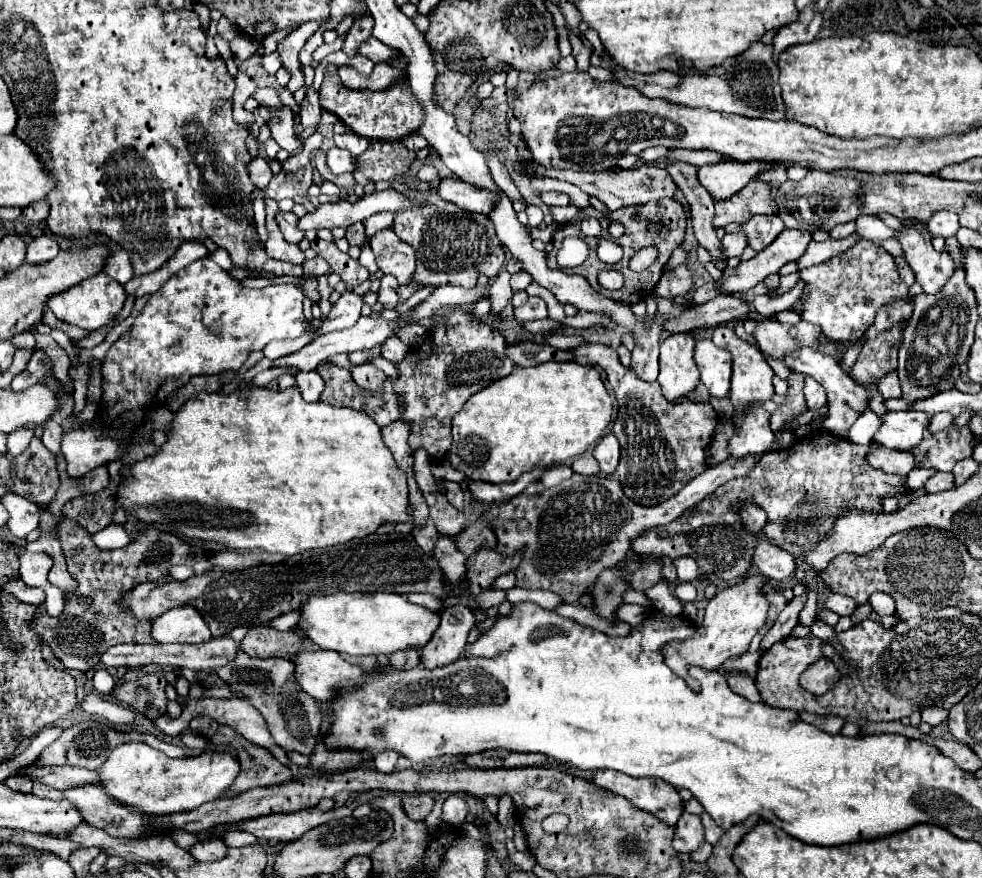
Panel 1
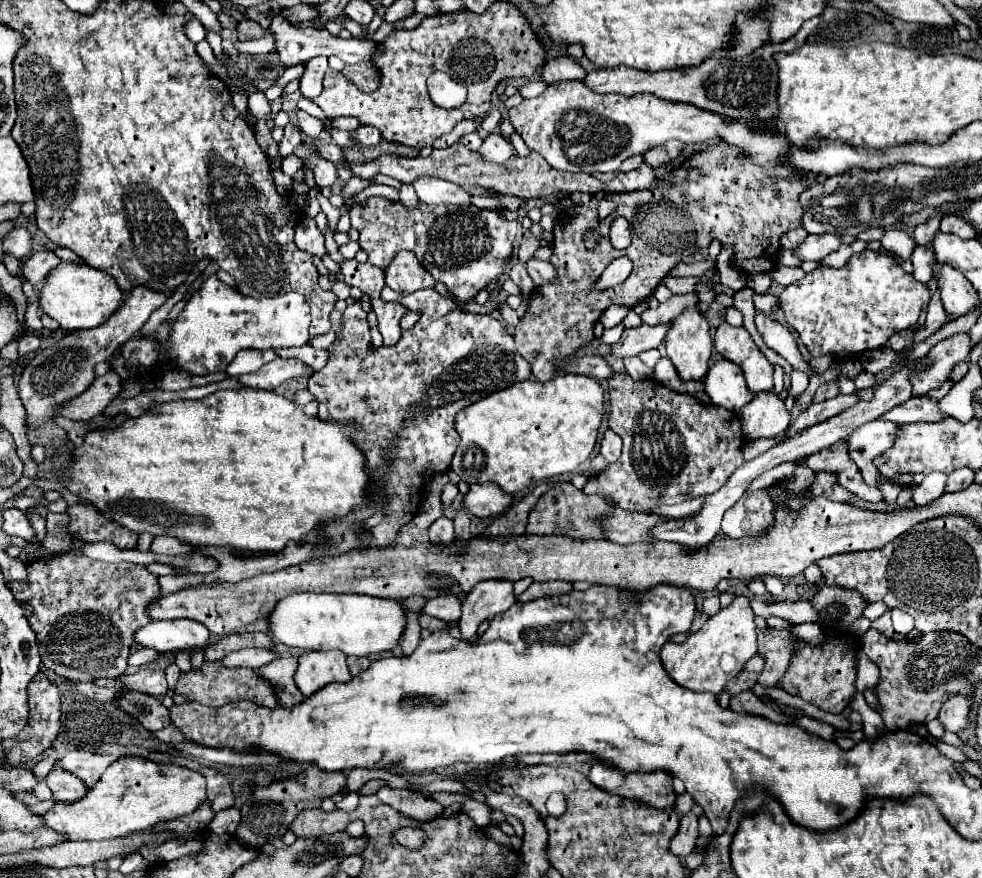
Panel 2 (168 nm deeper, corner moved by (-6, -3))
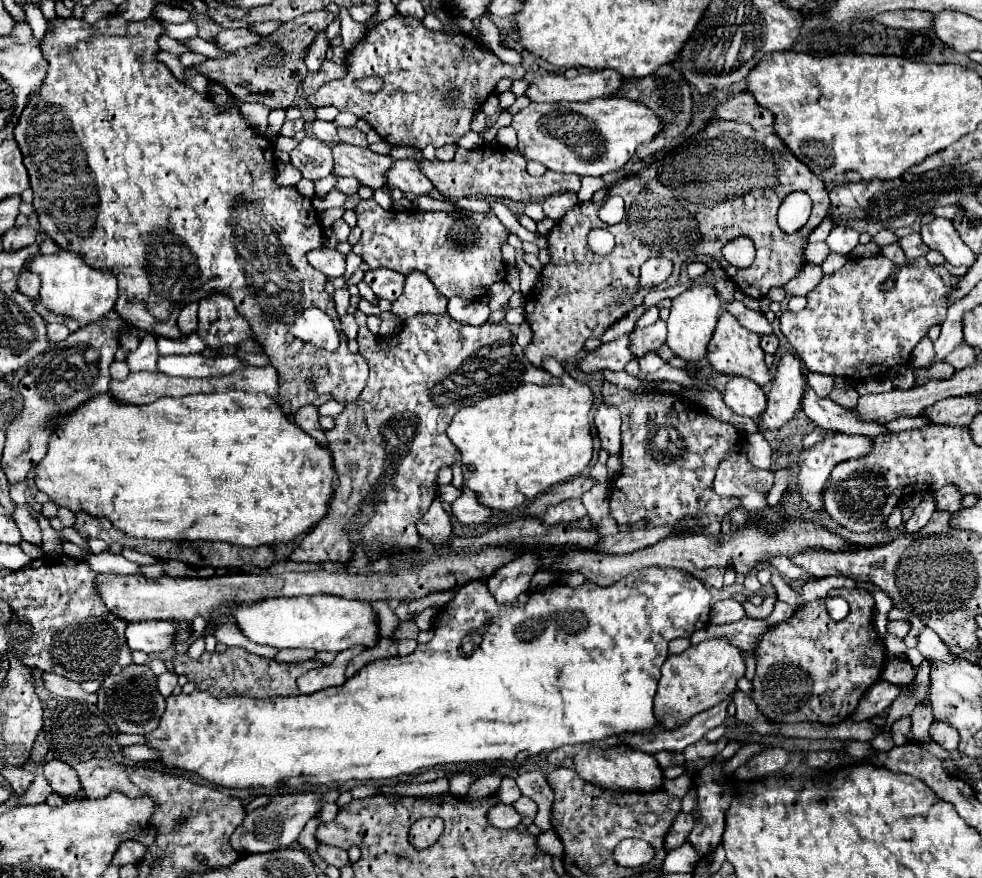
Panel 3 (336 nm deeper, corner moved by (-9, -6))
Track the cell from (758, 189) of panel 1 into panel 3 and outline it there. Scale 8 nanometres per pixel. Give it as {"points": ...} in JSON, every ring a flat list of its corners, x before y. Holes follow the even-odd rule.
{"points":[[738,92,738,94,728,96,726,100,714,106,714,116,706,124,704,130,684,140,678,148,666,154,662,162,654,162,650,166,644,166,638,174,632,174,632,198,630,198,630,206,626,206,626,216,620,224,606,226,604,222,600,222,594,202,576,204,572,210,566,212,562,220,554,224,548,236,550,264,542,270,536,286,530,290,524,304,526,320,534,332,532,342,524,350,526,358,534,366,540,366,540,362,548,356,556,358,558,362,574,360,584,350,584,342,588,338,600,338,608,326,622,320,630,310,640,306,646,290,636,292,638,276,640,276,640,266,650,256,672,258,672,264,674,264,672,276,676,278,678,278,676,272,680,272,682,262,688,260,692,254,712,256,722,264,728,278,734,284,738,284,738,288,746,296,764,298,772,286,788,284,804,268,806,264,804,248,806,248,808,232,812,232,826,218,828,204,830,200,828,200,828,192,822,178,812,174,800,160,796,160,794,154,784,146,784,142,774,134,772,112,760,108,754,102,754,98,748,96,748,92],[796,190,810,194,810,198,814,200,812,216,802,228,802,236,798,232,796,234,782,232,776,222,776,214,784,196],[592,228,606,228,608,232,616,234,616,246,608,256,598,256,590,250,586,236],[738,236,750,238,756,246,754,264,744,270,730,266,722,256,724,244],[620,294,628,294,628,296,636,294,636,296,624,304,616,304,616,296]]}

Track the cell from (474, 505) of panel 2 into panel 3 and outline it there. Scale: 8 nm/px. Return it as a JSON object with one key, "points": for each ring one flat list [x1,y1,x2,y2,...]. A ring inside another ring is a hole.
{"points":[[460,486,460,496,458,500,452,502,452,514,456,516,456,520,460,524,480,524,486,522,492,514,490,508,484,508,482,504,478,504,478,496,474,496,474,492,470,488]]}

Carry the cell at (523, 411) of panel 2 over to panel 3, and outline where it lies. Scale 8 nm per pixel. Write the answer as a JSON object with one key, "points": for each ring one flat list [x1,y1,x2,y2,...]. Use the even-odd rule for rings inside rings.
{"points":[[544,360,542,368,550,374,558,374,564,382,558,386,538,386,524,384,516,390,484,398,472,406,460,408,446,428,452,444,462,452,462,470,464,486,470,486,476,492,478,502,490,510,508,512,522,506,524,502,534,500,552,486,570,480,590,464,592,460,592,434,590,434,590,408,592,408,592,390,576,382,570,374,562,370,562,364,556,360]]}

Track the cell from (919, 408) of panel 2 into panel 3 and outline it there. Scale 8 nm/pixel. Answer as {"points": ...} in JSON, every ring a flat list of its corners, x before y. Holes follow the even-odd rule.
{"points":[[806,388,804,392,802,410,810,420,816,422,816,426,826,430,832,428,844,434,868,434,868,436,876,436,882,434,882,430,886,430,884,424,858,420,854,412,838,406,830,398,818,398,816,392,812,392,812,388]]}

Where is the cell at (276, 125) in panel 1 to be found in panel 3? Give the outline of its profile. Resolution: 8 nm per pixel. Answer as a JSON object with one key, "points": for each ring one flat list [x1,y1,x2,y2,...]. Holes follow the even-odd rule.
{"points":[[336,178,338,182,336,182,336,188,338,190,342,190,344,194,356,194,358,192,358,188,360,188,360,182,356,180,356,178]]}

